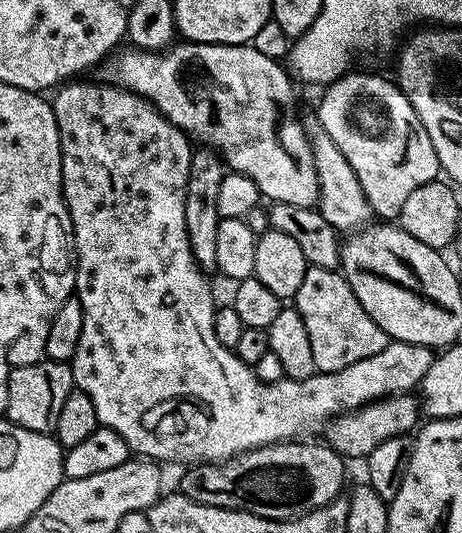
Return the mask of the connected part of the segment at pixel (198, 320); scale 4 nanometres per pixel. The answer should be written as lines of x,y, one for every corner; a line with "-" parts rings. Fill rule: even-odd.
74,80
69,84
61,85
55,91
56,98
51,99
60,137
64,203
68,205
72,221
72,239
76,242
74,294
82,304
82,340
78,340
78,348
74,352
70,365
75,389
86,392
86,396
90,396
100,425
108,426
114,432
118,432
118,436
126,440
128,449
133,455
143,456
160,464
172,461
184,462
183,464
222,462
225,458
233,458
235,454
241,454
244,450
299,439
300,430
327,427
337,414
346,414
368,402
377,402
378,399
388,398
391,394
412,392
419,387
432,363
433,347
393,341
389,341
388,346
382,348
382,352
374,356
366,356
366,360
358,360
358,364
350,364
338,372
329,374
317,372
305,382
293,378
283,378
277,382
260,382
253,367
244,363
229,347
218,344
218,336
214,336
214,316
218,309
218,302
212,299
212,286
208,283
209,275
200,269
190,252
190,240
186,236
186,180
190,176
193,143
187,134
182,133
174,124
170,124
170,120
166,120
166,116
159,114
152,103
146,99
139,98
129,90
123,90
121,86
80,81
84,80

